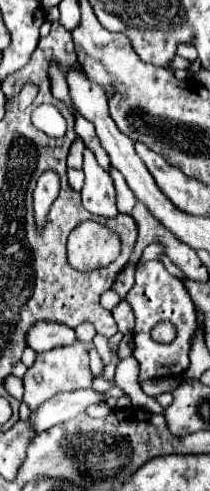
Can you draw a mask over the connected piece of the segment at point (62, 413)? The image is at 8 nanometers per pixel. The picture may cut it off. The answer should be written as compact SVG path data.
M90 388L86 390L74 390L74 392L62 392L48 402L40 404L36 410L32 410L28 424L34 434L40 434L56 424L64 424L72 418L76 418L80 412L86 410L88 404L102 402L102 396Z

